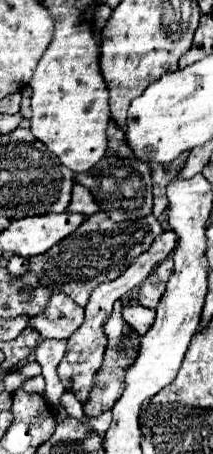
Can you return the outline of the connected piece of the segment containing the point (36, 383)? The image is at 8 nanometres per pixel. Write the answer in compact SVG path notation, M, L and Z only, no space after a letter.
M31 377L31 379L27 379L27 381L23 383L23 387L21 387L21 389L43 395L43 391L45 391L45 379L43 379L43 377Z

